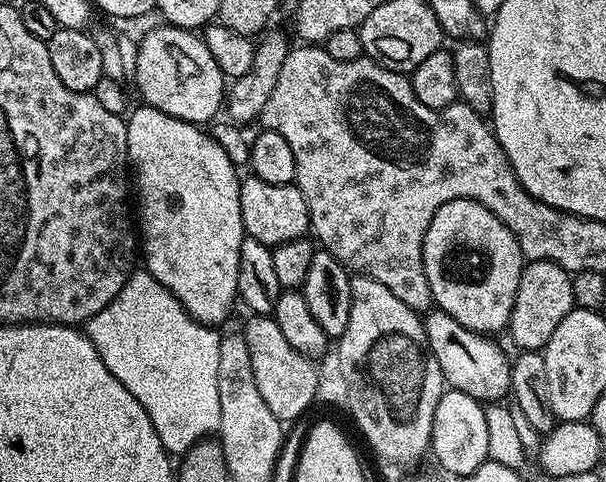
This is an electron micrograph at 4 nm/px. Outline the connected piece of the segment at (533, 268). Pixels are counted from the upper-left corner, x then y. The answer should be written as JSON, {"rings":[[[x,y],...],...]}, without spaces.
{"rings":[[[526,261],[523,272],[519,276],[519,290],[515,292],[515,304],[511,308],[507,335],[517,345],[518,351],[544,351],[547,340],[551,340],[551,332],[575,309],[572,296],[573,279],[569,271],[554,262]]]}

